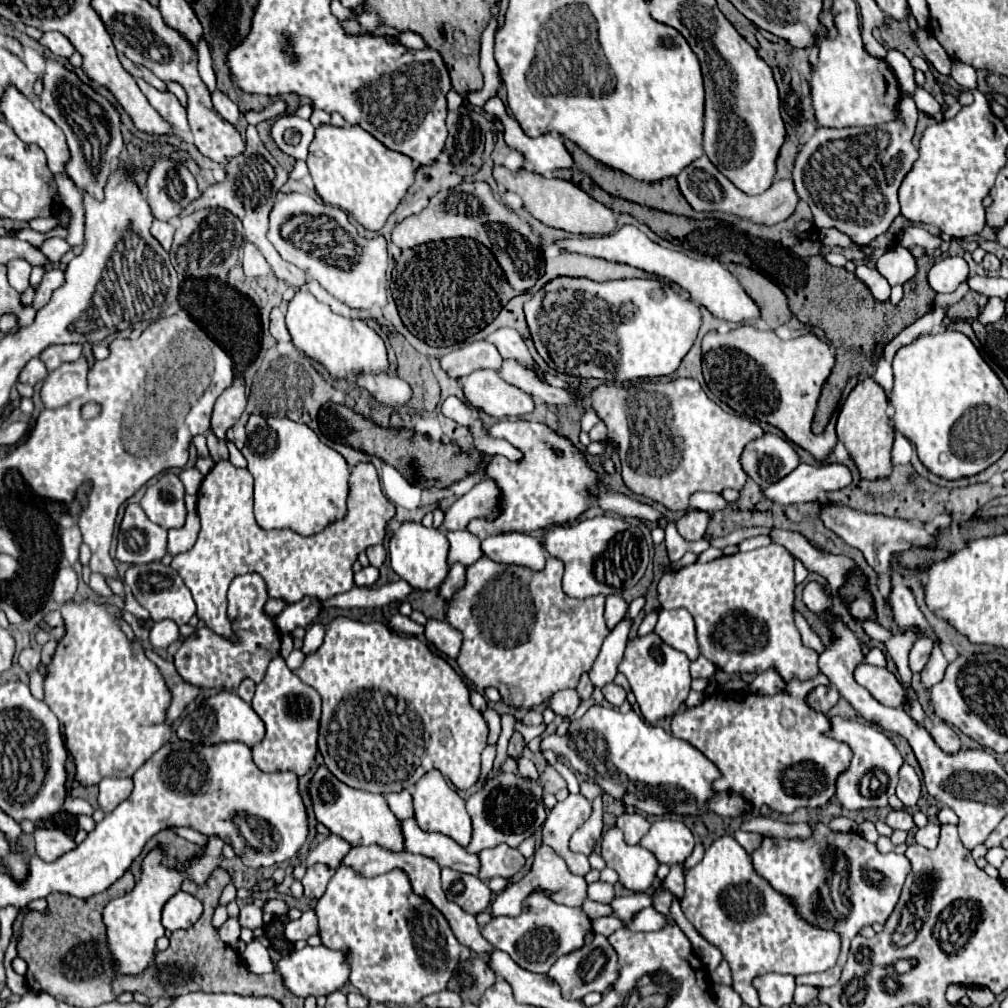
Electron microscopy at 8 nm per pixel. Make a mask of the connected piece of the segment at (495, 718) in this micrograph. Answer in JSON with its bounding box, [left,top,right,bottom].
[484,709,500,743]

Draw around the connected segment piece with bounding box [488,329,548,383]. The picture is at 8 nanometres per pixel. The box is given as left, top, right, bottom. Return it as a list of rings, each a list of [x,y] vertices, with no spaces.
[[[498,329],[498,331],[494,331],[494,333],[488,337],[488,341],[496,345],[496,349],[500,351],[500,355],[502,355],[504,359],[510,357],[510,359],[522,361],[522,365],[526,365],[526,369],[530,369],[542,383],[548,383],[546,377],[538,371],[536,361],[530,357],[530,353],[528,353],[522,337],[520,337],[514,329]]]

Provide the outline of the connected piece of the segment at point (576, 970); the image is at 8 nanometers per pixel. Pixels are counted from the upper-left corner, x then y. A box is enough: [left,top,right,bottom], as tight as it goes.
[548,935,618,1001]

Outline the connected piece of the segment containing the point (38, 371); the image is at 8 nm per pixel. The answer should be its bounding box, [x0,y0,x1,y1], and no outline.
[20,357,48,385]

